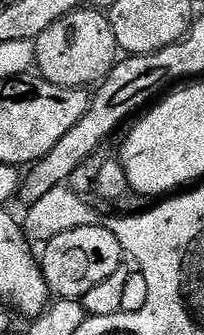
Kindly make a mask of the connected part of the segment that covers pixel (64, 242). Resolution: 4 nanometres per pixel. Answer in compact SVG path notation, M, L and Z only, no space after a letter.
M102 223L64 231L45 242L43 249L46 250L40 253L42 277L51 294L58 299L67 297L73 301L79 300L88 295L92 287L104 283L104 279L108 279L112 271L121 269L124 265L120 239L116 239L116 235L112 235L112 231Z

